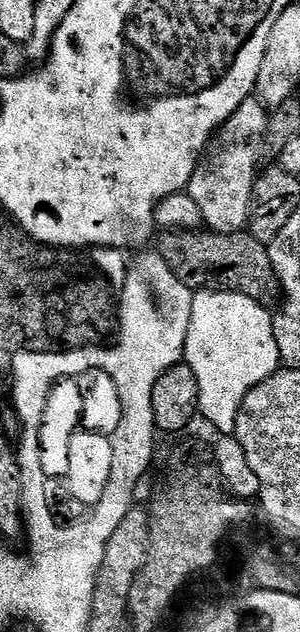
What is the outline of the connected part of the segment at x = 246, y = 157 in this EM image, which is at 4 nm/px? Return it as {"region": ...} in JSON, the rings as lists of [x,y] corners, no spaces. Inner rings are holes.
{"region":[[[257,98],[241,102],[237,110],[219,127],[210,144],[199,157],[193,178],[185,192],[197,202],[202,223],[213,232],[242,232],[248,227],[250,200],[257,173],[259,156],[264,155],[263,139],[267,133],[268,109]]]}

